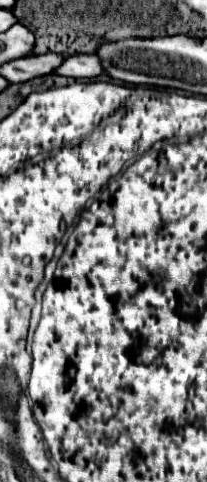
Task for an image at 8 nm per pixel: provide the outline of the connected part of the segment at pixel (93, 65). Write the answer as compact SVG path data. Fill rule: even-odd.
M66 55L62 65L54 71L56 75L64 75L64 77L96 77L102 73L102 67L100 67L100 59L96 55Z

